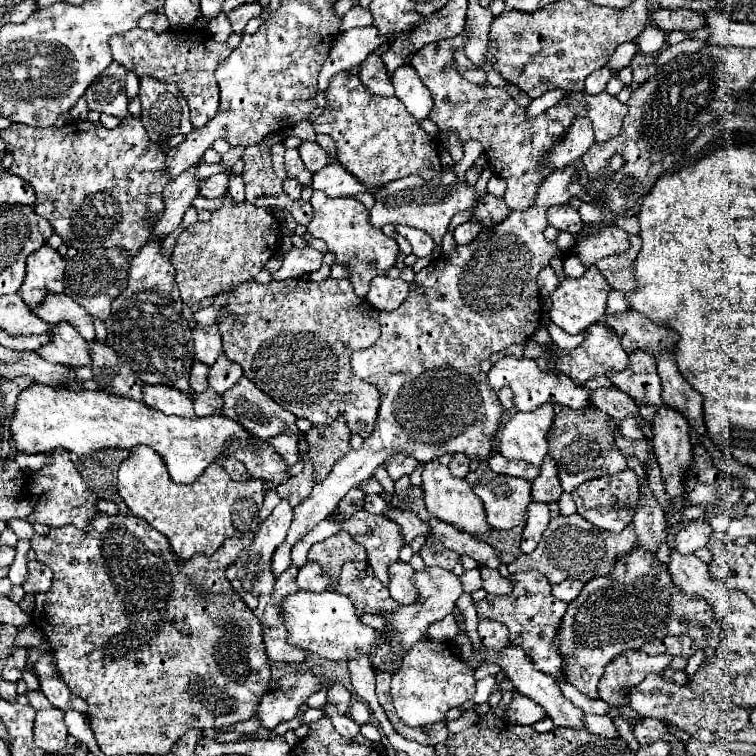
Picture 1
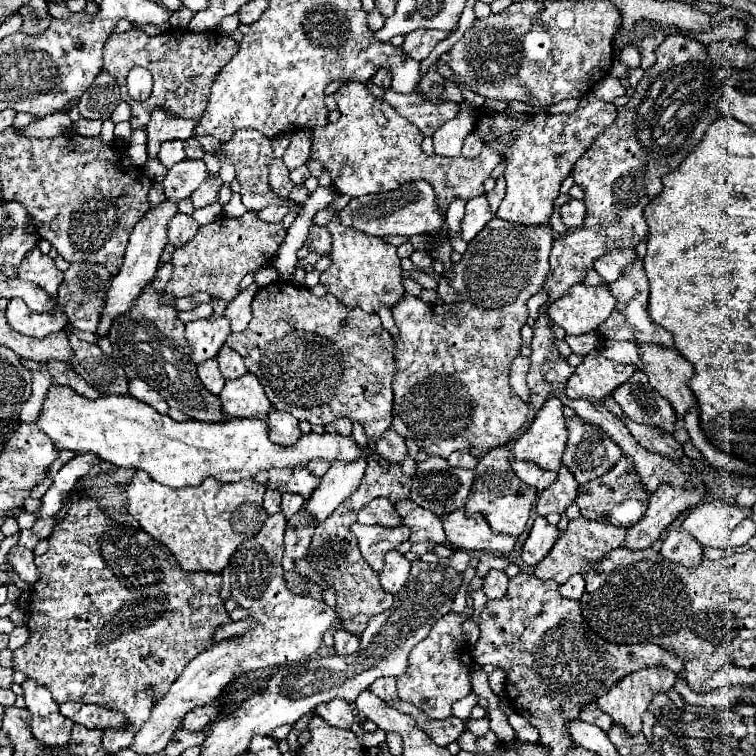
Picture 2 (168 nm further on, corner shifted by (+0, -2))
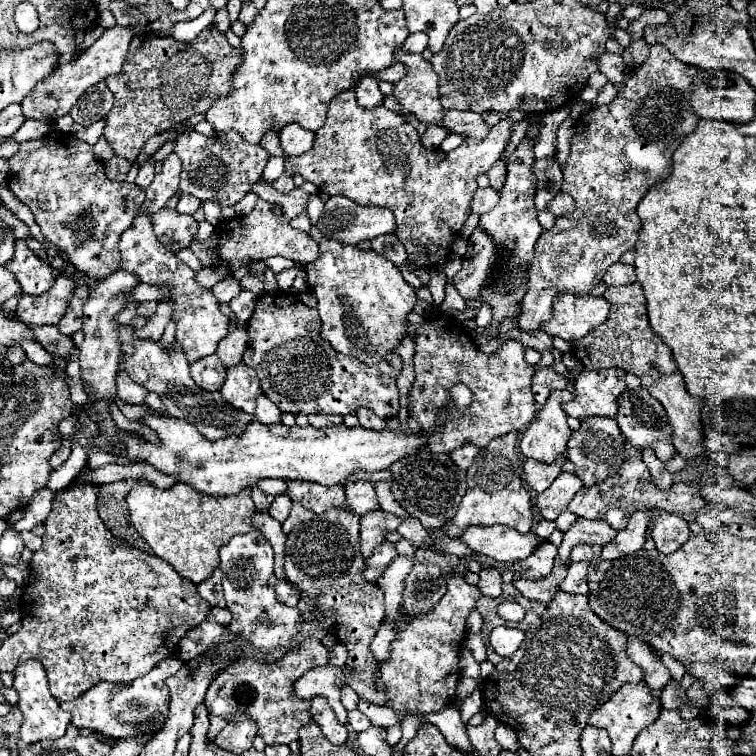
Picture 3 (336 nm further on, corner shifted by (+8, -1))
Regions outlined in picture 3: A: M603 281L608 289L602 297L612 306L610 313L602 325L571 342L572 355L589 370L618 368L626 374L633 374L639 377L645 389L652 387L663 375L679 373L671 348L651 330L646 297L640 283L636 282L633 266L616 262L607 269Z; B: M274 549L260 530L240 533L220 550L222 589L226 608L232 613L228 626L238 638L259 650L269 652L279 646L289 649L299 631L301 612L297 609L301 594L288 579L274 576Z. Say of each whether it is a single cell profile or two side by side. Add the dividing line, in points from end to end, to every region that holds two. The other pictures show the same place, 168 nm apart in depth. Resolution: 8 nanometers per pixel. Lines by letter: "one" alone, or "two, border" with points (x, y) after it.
A: two, border (636, 282), (622, 285), (608, 286)
B: two, border (273, 576), (267, 580), (267, 583), (275, 597), (285, 605), (296, 606)

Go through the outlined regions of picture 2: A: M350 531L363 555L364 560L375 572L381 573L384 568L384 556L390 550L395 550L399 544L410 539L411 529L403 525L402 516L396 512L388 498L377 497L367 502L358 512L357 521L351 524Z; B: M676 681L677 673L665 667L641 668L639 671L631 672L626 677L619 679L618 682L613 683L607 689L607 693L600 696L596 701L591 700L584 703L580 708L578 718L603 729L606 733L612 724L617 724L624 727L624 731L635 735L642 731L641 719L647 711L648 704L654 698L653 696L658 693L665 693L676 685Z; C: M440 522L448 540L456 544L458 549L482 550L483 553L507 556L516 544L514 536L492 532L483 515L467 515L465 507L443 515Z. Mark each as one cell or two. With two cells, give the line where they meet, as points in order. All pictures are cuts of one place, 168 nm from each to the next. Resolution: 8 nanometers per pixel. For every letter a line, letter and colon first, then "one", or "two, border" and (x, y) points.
A: two, border (357, 521), (364, 524), (385, 526), (402, 525)
B: two, border (596, 701), (596, 705), (614, 723)
C: one

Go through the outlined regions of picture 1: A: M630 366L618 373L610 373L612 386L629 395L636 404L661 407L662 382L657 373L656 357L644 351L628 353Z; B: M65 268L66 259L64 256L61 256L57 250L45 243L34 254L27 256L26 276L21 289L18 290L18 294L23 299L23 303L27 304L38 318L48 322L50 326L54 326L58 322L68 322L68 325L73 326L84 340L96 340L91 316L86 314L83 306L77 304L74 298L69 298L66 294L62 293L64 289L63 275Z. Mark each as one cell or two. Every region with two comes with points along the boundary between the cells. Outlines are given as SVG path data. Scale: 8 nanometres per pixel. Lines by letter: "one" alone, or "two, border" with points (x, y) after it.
A: one
B: two, border (61, 293), (49, 293), (32, 309)

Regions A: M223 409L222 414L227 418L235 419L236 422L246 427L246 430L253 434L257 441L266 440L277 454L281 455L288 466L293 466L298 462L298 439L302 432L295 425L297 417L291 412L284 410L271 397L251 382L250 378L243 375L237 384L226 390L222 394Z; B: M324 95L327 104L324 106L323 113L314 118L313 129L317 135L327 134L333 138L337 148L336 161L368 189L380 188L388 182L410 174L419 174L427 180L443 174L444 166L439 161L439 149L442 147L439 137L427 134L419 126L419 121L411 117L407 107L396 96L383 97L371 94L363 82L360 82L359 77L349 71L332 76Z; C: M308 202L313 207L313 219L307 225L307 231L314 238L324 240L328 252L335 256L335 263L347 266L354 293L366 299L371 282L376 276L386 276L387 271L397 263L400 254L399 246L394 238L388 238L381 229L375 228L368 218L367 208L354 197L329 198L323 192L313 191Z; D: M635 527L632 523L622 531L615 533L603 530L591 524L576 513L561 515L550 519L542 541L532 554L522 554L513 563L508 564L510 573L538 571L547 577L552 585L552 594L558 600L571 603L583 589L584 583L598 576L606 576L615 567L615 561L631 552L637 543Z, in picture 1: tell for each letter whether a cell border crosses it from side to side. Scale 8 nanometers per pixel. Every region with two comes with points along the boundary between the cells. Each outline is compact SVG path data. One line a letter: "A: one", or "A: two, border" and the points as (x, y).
A: two, border (299, 437), (292, 431), (284, 430), (265, 439)
B: one
C: one
D: two, border (583, 583), (573, 577), (566, 577), (552, 585)

